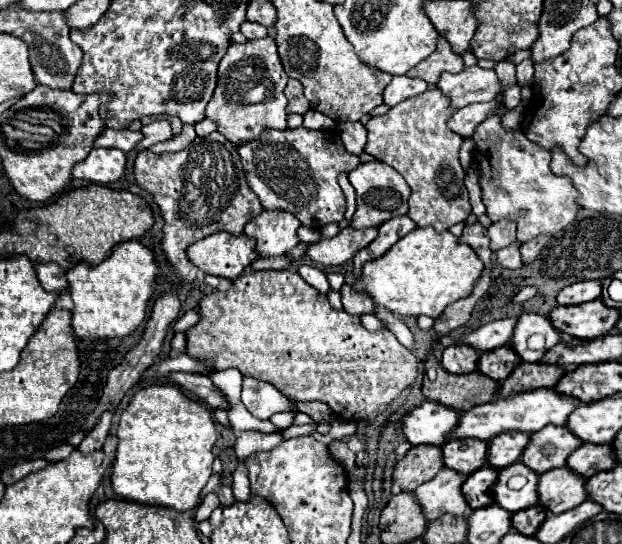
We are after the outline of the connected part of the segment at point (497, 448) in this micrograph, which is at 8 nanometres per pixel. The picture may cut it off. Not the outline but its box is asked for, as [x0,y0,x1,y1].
[486,432,530,470]

